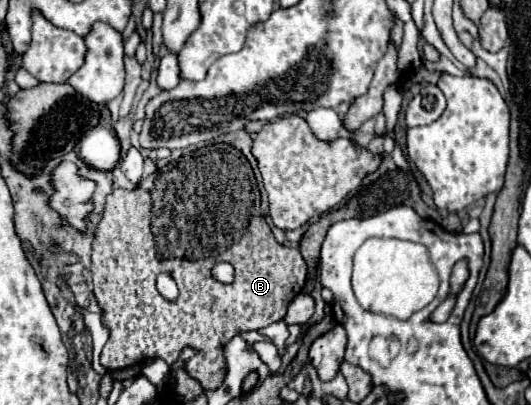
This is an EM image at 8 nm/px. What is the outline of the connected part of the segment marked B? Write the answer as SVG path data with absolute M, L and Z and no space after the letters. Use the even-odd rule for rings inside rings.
M213 143L213 145L207 145L207 147L201 147L197 151L191 151L191 153L185 153L179 163L169 163L167 167L163 167L157 177L155 173L145 177L137 189L133 191L123 191L123 189L115 189L111 195L107 195L105 199L105 209L103 209L103 217L97 225L97 231L95 231L95 239L93 239L93 263L91 263L91 273L93 273L93 283L95 283L95 299L103 311L103 325L109 329L109 341L107 345L103 347L103 353L101 353L101 365L107 369L107 371L119 371L119 369L125 369L125 367L131 367L131 365L137 365L137 363L143 363L143 361L149 361L151 357L159 357L163 359L165 363L173 363L177 361L177 357L181 355L183 347L193 347L197 351L195 357L191 357L187 363L185 363L185 371L197 379L201 383L203 389L217 389L221 387L223 379L225 379L225 373L227 373L227 363L225 363L225 355L223 355L223 345L227 341L231 341L235 335L243 333L243 331L257 331L257 329L263 329L271 323L277 323L277 321L283 321L285 313L287 313L287 307L289 303L295 299L295 295L301 293L303 285L305 285L305 275L307 275L307 265L305 265L305 259L303 255L299 253L299 249L289 249L285 245L279 245L271 233L271 227L267 225L267 221L263 219L261 215L261 209L259 209L259 189L257 189L257 181L255 181L255 175L253 175L253 169L249 165L249 161L245 159L245 155L235 149L233 145L229 143ZM155 189L155 219L153 219L153 197L151 197L151 191ZM213 261L227 261L235 267L235 281L231 285L223 285L219 281L215 281L211 277L211 267L213 267ZM159 273L173 273L177 285L179 285L179 297L175 301L167 301L155 287L155 279Z

